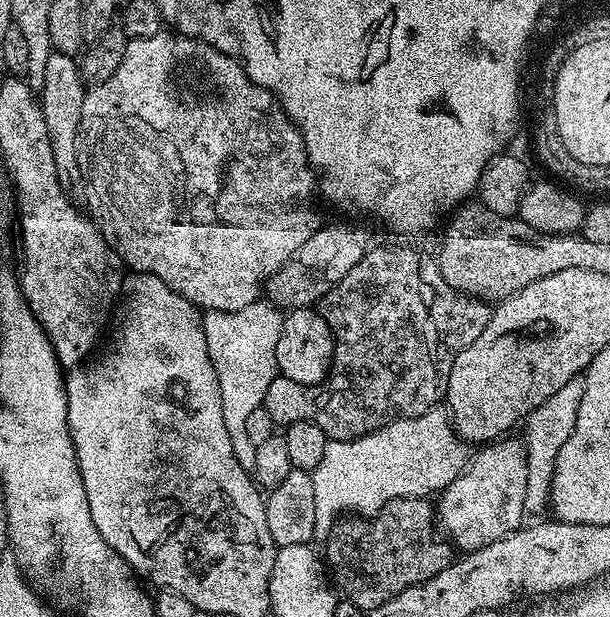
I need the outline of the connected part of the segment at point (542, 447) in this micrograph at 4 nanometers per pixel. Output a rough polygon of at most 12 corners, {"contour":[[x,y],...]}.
{"contour":[[583,376],[541,402],[522,425],[525,509],[548,507],[553,470],[573,434]]}

